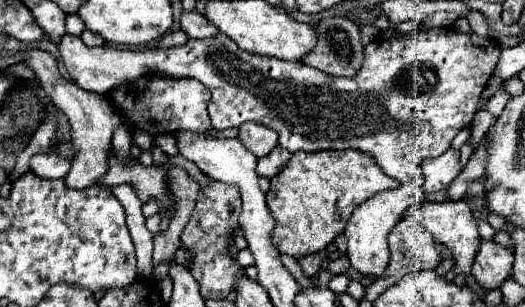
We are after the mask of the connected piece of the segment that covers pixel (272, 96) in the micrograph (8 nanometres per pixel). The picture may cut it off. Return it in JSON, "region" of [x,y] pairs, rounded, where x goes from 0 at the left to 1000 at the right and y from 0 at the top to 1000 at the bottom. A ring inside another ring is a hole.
{"region":[[[821,88],[813,101],[794,101],[760,127],[718,127],[695,153],[695,192],[676,251],[638,251],[592,225],[573,199],[539,199],[524,186],[486,179],[455,160],[455,147],[413,107],[398,127],[360,127],[345,153],[326,153],[314,166],[250,166],[211,147],[166,153],[154,121],[124,107],[112,134],[112,166],[124,218],[147,283],[200,309],[211,283],[272,244],[272,231],[318,231],[318,244],[356,244],[383,264],[402,296],[398,381],[406,420],[455,414],[467,394],[486,394],[531,433],[531,472],[547,492],[608,492],[608,485],[684,485],[714,511],[722,544],[760,590],[760,609],[741,622],[722,622],[699,655],[691,655],[669,700],[657,772],[661,831],[669,863],[695,889],[726,902],[741,857],[737,752],[764,720],[775,674],[790,668],[806,642],[806,564],[802,531],[821,511],[844,505],[863,446],[890,407],[897,407],[912,316],[935,251],[935,218],[950,192],[950,140],[935,121],[912,121],[905,107],[874,107],[859,88]]]}

